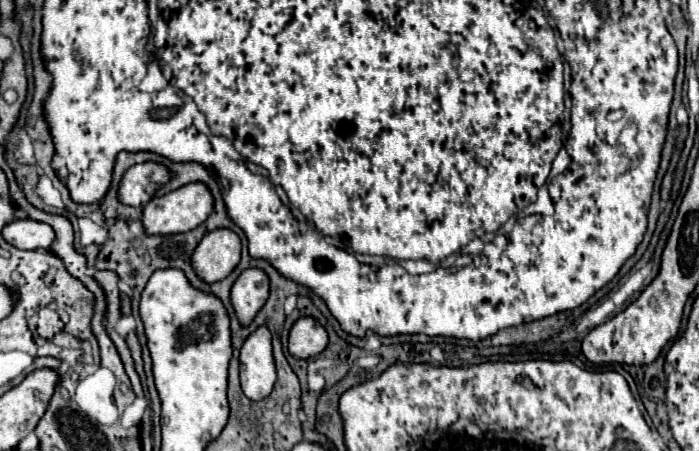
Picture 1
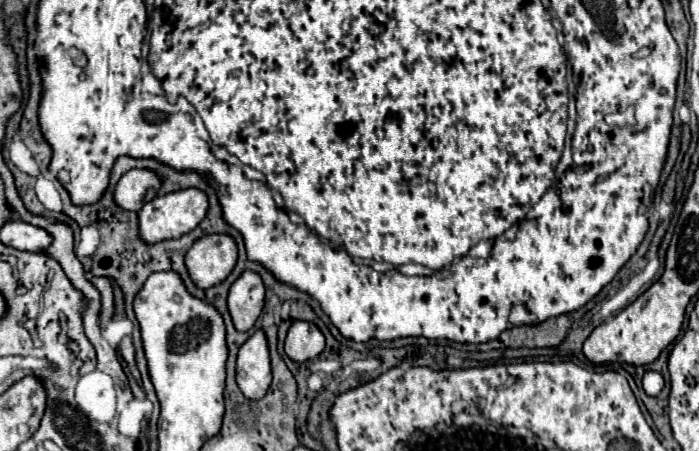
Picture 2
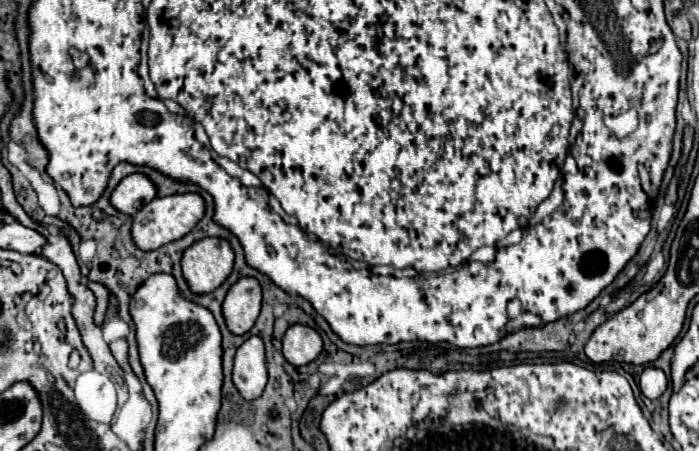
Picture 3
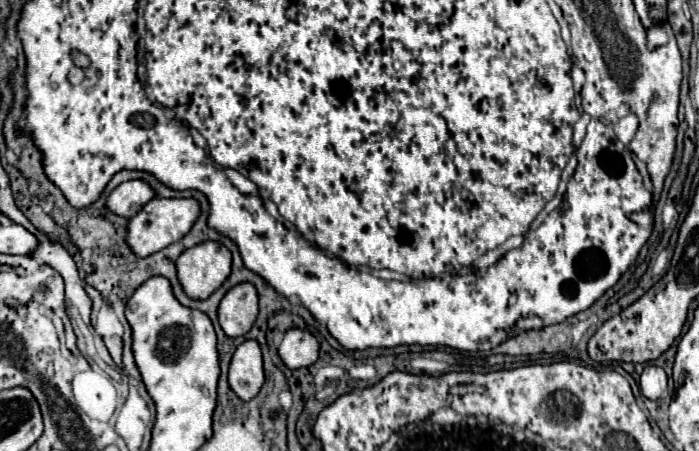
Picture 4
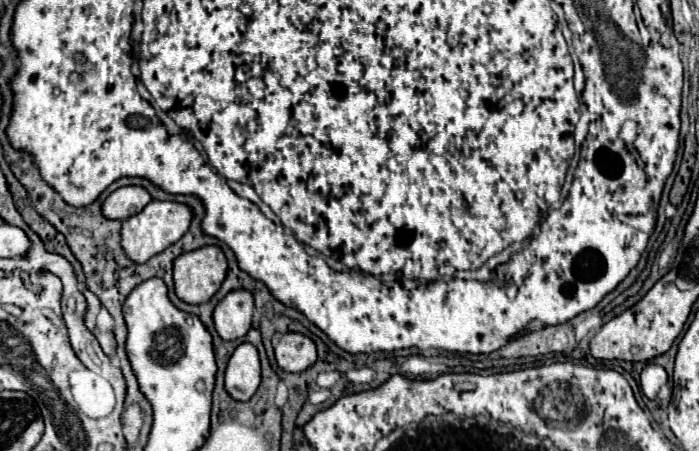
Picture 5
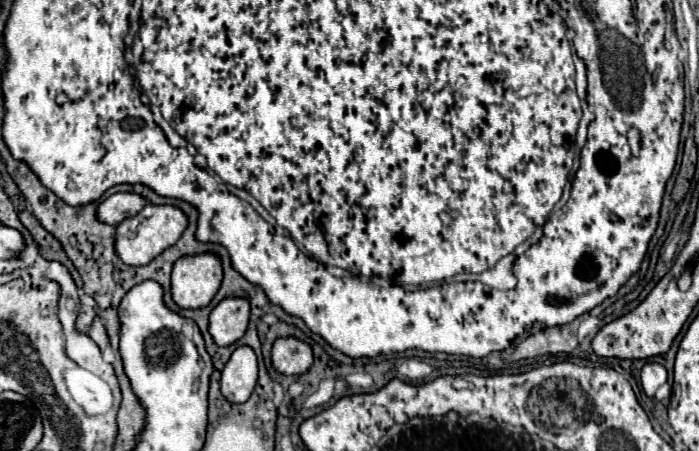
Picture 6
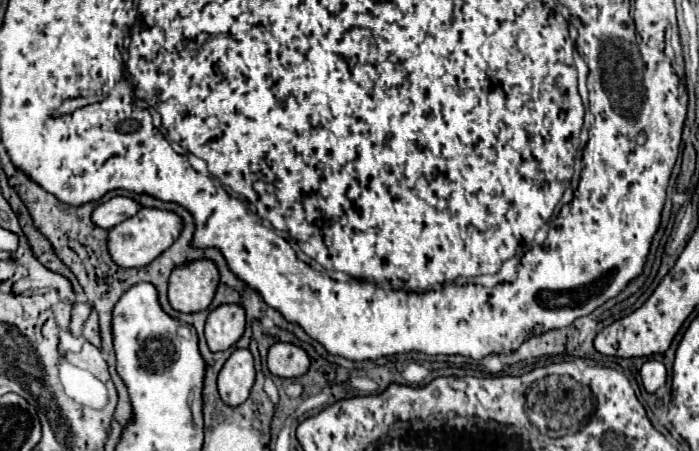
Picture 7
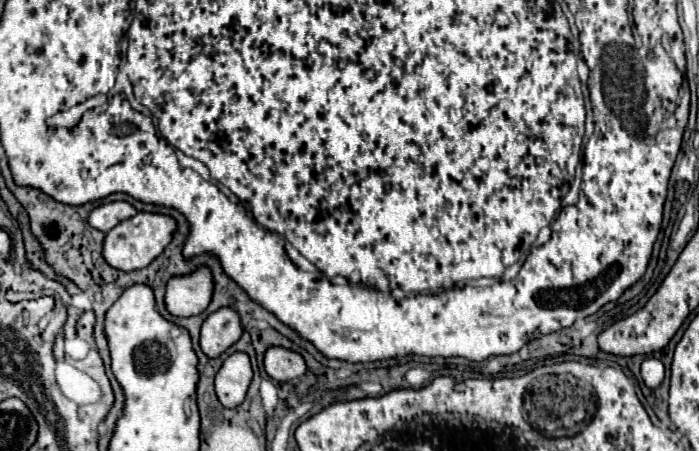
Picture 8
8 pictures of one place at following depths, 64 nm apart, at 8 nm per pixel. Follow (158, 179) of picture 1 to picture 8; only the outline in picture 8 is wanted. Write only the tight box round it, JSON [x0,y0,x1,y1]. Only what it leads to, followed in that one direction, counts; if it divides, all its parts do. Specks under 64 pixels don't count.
[88,200,136,232]

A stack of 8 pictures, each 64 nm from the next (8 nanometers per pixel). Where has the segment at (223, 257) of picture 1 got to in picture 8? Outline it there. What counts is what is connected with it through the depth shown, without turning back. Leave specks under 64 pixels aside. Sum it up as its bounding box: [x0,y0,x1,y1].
[166,268,212,316]

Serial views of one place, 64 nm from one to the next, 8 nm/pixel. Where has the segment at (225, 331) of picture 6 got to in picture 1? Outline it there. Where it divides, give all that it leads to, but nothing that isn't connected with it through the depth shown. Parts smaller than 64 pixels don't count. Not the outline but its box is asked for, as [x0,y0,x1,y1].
[232,268,270,326]

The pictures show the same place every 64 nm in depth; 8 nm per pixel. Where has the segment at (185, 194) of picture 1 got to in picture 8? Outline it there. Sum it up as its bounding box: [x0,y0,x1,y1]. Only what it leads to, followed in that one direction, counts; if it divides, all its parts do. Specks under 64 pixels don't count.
[104,212,176,272]

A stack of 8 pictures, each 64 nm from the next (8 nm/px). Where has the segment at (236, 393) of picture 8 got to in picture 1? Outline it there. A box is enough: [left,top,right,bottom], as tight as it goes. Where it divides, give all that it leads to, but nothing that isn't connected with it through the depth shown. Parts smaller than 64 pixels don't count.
[240,326,276,400]

